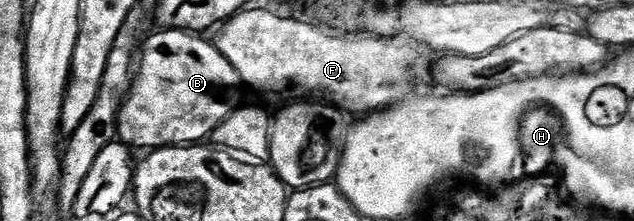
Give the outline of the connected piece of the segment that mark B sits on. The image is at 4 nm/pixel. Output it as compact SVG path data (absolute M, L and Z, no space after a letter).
M162 29L157 32L154 34L151 32L142 42L140 56L136 62L134 84L130 86L130 93L127 95L125 103L122 104L122 110L118 116L117 140L124 145L129 145L131 150L134 151L139 151L138 149L142 149L141 151L167 149L170 145L197 145L213 138L216 127L220 127L220 123L224 123L224 119L228 119L228 115L234 112L239 104L238 89L241 90L243 88L243 83L236 71L236 67L232 67L232 63L228 63L228 59L224 59L224 55L220 55L218 46L213 40L205 41L207 39L205 36L187 33L185 29Z

